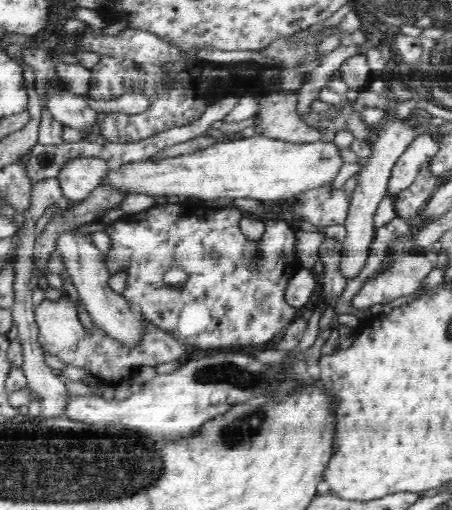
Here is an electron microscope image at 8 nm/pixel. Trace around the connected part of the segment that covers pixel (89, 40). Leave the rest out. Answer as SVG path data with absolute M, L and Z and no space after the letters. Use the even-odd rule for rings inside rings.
M125 29L119 35L101 35L101 31L86 30L83 37L77 36L78 47L94 51L100 55L99 63L91 68L91 87L87 97L94 100L109 101L123 93L141 91L151 100L147 111L135 115L117 115L117 112L106 114L100 122L103 137L115 144L139 141L173 127L189 125L198 121L205 109L215 104L217 99L227 95L267 97L271 94L265 89L263 77L277 65L261 63L203 63L187 59L187 52L169 44L156 33L143 29ZM121 60L121 63L117 63ZM201 63L203 67L199 67ZM137 117L139 123L131 123Z

